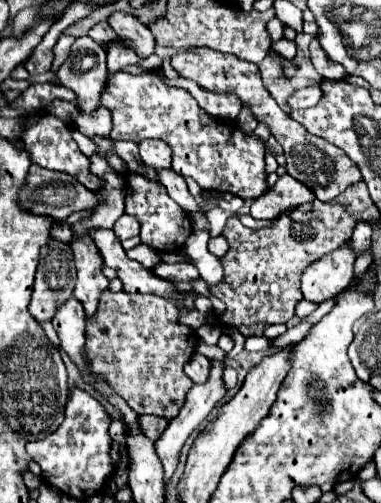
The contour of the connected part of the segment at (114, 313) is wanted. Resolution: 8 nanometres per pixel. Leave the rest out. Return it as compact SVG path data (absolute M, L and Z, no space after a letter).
M105 290L101 294L97 316L87 320L87 360L91 364L91 372L103 376L137 414L155 414L173 420L185 402L187 390L193 386L191 378L185 378L183 366L195 354L199 340L195 332L189 326L179 324L177 318L179 308L173 300L165 300L155 294L115 294Z

